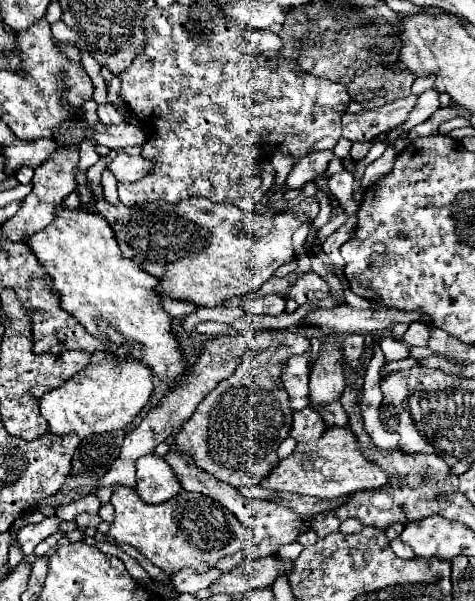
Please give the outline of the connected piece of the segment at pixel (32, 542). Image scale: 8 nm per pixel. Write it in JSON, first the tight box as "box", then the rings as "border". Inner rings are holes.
{"box":[16,516,62,556],"border":[[[50,516],[50,518],[42,520],[42,522],[38,522],[38,524],[28,524],[28,526],[20,528],[18,534],[16,534],[16,544],[18,544],[20,552],[22,552],[24,556],[34,554],[34,548],[36,548],[42,540],[46,540],[50,534],[58,532],[58,524],[60,524],[60,522],[62,522],[62,520],[60,520],[58,516]]]}

